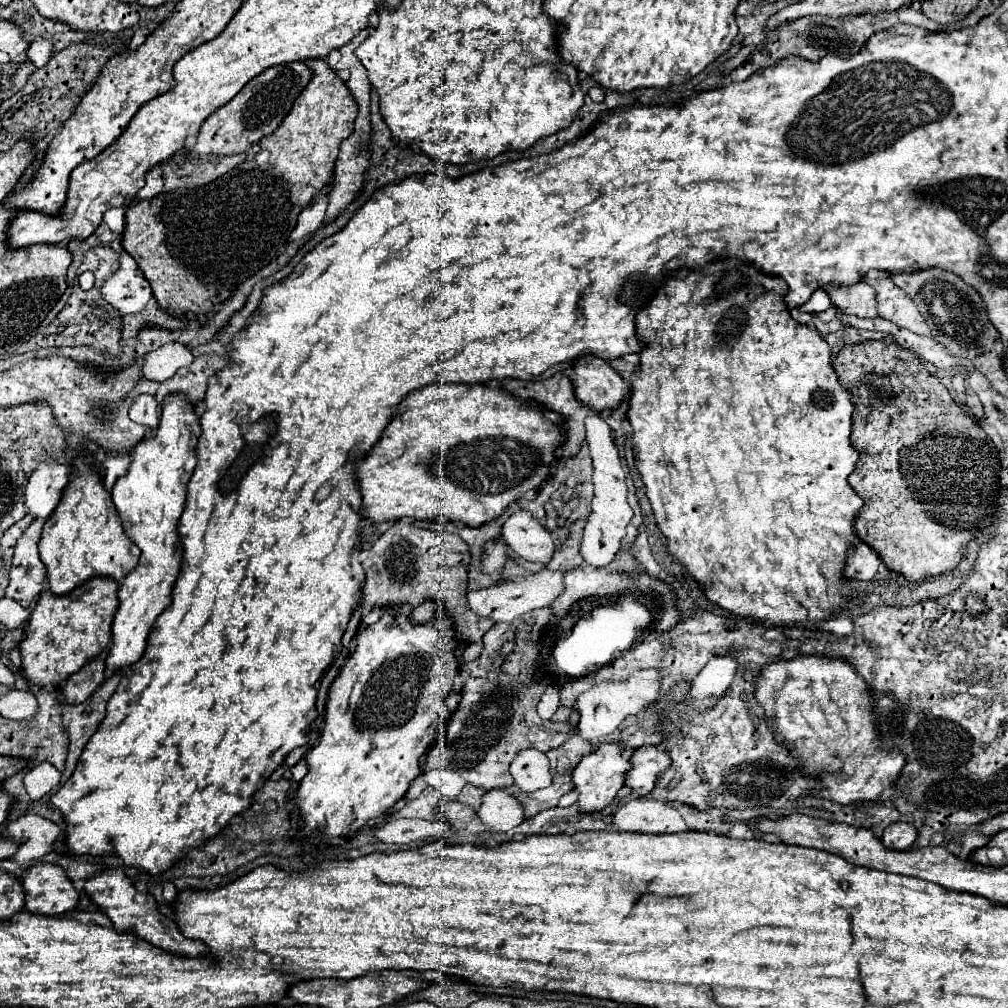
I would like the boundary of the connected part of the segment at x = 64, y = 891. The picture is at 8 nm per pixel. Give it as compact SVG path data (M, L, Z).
M34 863L22 877L26 909L30 913L58 915L76 909L78 891L64 869L54 863Z

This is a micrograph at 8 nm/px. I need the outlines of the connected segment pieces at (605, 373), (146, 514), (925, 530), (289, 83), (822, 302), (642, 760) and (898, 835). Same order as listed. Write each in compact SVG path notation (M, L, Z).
M584 355L574 367L574 391L588 409L602 413L620 407L628 387L624 379L600 357Z
M170 395L164 401L156 435L134 447L128 473L120 477L112 489L112 501L124 523L124 531L142 549L142 555L138 567L126 575L118 589L120 605L114 615L112 647L106 657L106 669L110 671L130 667L142 659L156 617L172 601L170 593L182 561L178 519L186 505L186 483L196 467L194 449L200 433L200 421L194 409L186 405L182 395Z
M884 337L884 339L870 339L858 345L846 345L838 357L832 363L840 385L852 393L852 403L854 403L854 413L852 413L852 445L858 449L860 453L860 461L856 463L856 469L850 473L848 481L852 485L852 489L864 499L864 507L858 511L856 515L856 533L858 537L870 545L872 549L876 549L878 557L884 561L884 565L890 571L896 571L900 575L904 575L908 581L916 581L922 583L930 577L938 577L942 573L954 571L958 567L958 563L964 559L966 555L966 547L968 543L986 527L990 527L992 517L994 517L994 507L1000 495L1000 457L998 457L998 449L992 447L992 443L988 441L988 435L984 433L984 429L960 407L954 403L950 391L942 385L942 381L932 375L926 367L926 363L914 355L910 349L904 349L896 343L894 337Z
M302 61L274 65L262 71L258 77L248 81L248 85L232 101L222 105L202 123L196 145L188 153L188 159L192 161L204 155L238 155L258 145L262 137L276 131L276 127L282 123L282 119L292 109L296 97L310 83L312 75L314 75L312 69L308 69L308 65Z
M818 289L818 291L808 299L808 303L804 303L800 309L814 315L814 313L822 313L822 311L832 309L832 307L834 307L834 303L830 303L830 295L828 295L824 289Z
M648 745L632 753L630 765L632 769L626 773L624 785L630 787L632 793L636 793L638 797L644 797L654 789L656 777L670 765L670 755Z
M894 823L884 829L882 843L886 849L896 849L896 851L906 851L912 847L916 841L916 827L910 823Z

